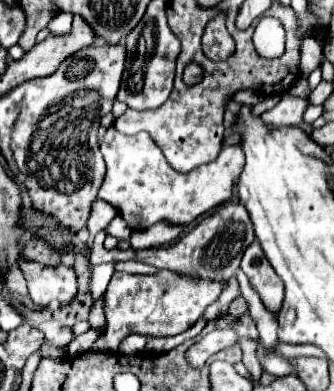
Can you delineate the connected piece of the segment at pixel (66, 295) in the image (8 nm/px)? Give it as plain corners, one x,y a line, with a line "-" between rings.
21,260
21,270
29,282
29,296
37,306
67,306
77,296
77,278
73,270
41,268
39,264

